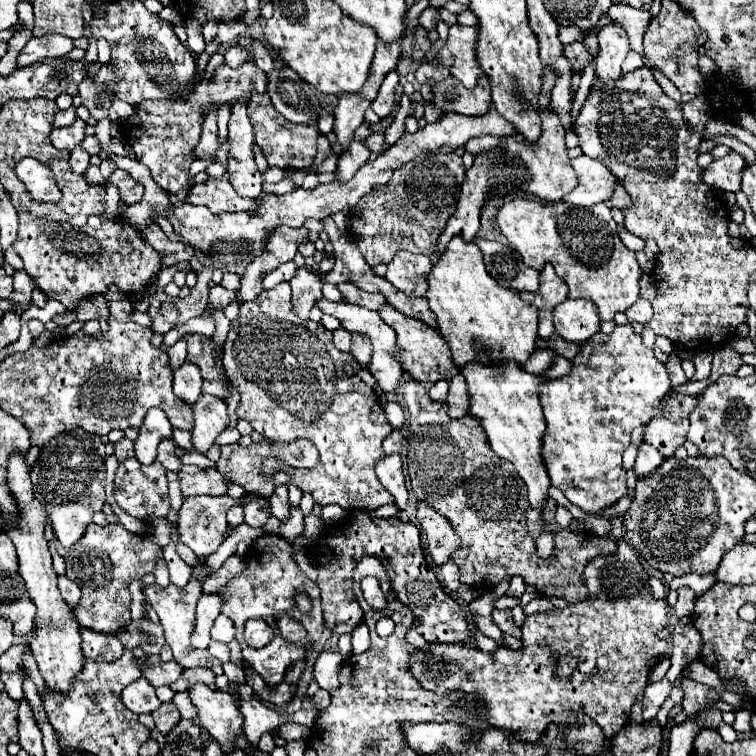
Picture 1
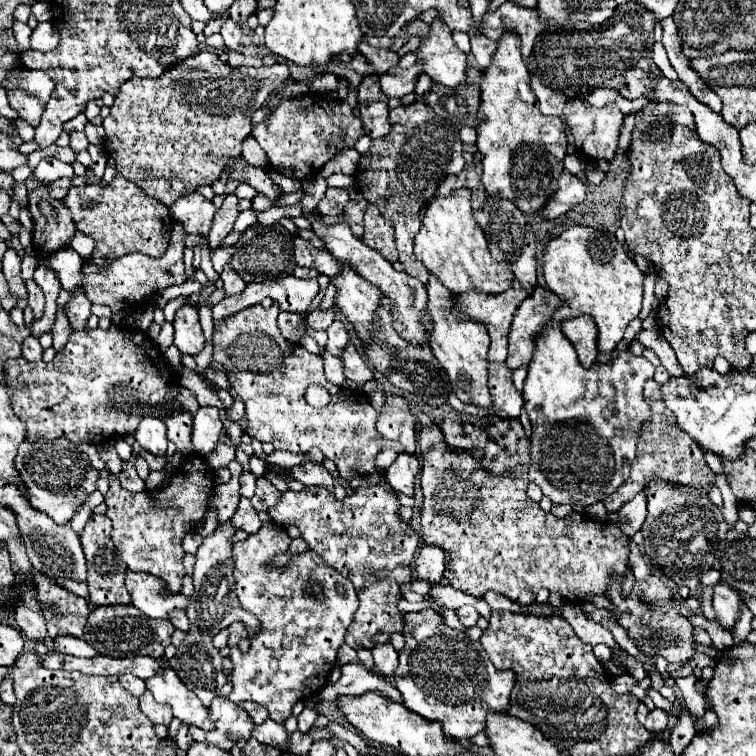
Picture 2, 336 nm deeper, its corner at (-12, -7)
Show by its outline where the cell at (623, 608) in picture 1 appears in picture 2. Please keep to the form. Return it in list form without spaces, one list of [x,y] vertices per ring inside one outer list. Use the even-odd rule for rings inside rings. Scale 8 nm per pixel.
[[[434,609],[404,615],[404,649],[400,651],[400,665],[394,671],[396,689],[402,693],[404,705],[428,721],[440,721],[444,735],[454,739],[470,739],[486,727],[488,711],[506,711],[510,701],[510,689],[514,687],[516,675],[508,669],[496,669],[478,641],[470,641],[462,631],[450,629],[442,615]]]

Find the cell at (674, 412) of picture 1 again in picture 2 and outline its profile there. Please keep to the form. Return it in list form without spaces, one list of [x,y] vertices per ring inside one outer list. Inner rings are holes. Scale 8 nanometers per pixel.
[[[648,379],[648,383],[644,385],[644,397],[648,399],[648,403],[652,407],[652,417],[650,417],[650,423],[644,423],[644,435],[640,437],[638,453],[630,467],[630,477],[624,481],[624,487],[620,487],[620,491],[616,491],[616,495],[608,495],[608,499],[602,501],[606,505],[608,513],[620,511],[620,507],[624,503],[628,503],[636,493],[640,493],[650,479],[662,479],[672,485],[686,485],[700,493],[708,493],[708,487],[714,485],[714,473],[706,465],[702,451],[688,437],[688,433],[684,433],[680,427],[676,427],[676,421],[672,419],[672,413],[666,409],[666,403],[662,399],[660,385],[654,379]]]

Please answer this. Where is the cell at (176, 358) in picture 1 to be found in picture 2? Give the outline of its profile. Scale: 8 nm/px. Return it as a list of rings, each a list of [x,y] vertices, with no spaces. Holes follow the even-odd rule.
[[[294,275],[270,281],[252,281],[240,295],[226,297],[218,305],[212,307],[214,323],[224,321],[226,317],[258,305],[264,297],[270,297],[282,311],[292,313],[306,313],[312,299],[318,295],[318,281],[316,279],[298,279]]]

